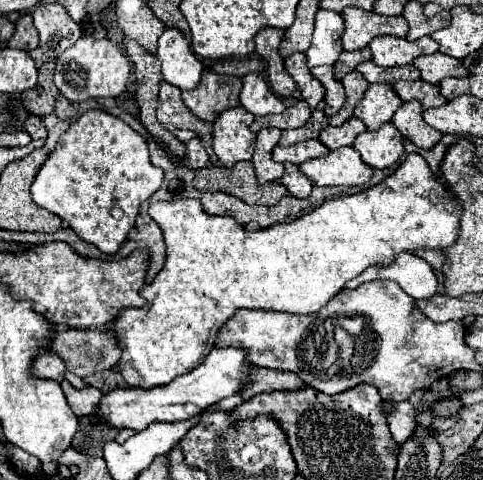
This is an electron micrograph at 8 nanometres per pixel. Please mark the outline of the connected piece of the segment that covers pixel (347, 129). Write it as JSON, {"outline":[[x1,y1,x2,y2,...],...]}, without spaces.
{"outline":[[351,118,347,120,345,124,341,126,327,126,321,134,319,134,319,140,329,148,329,150,337,150,337,148,343,148,343,146,351,146,357,138,357,134,365,132,365,124,359,120,359,118]]}

